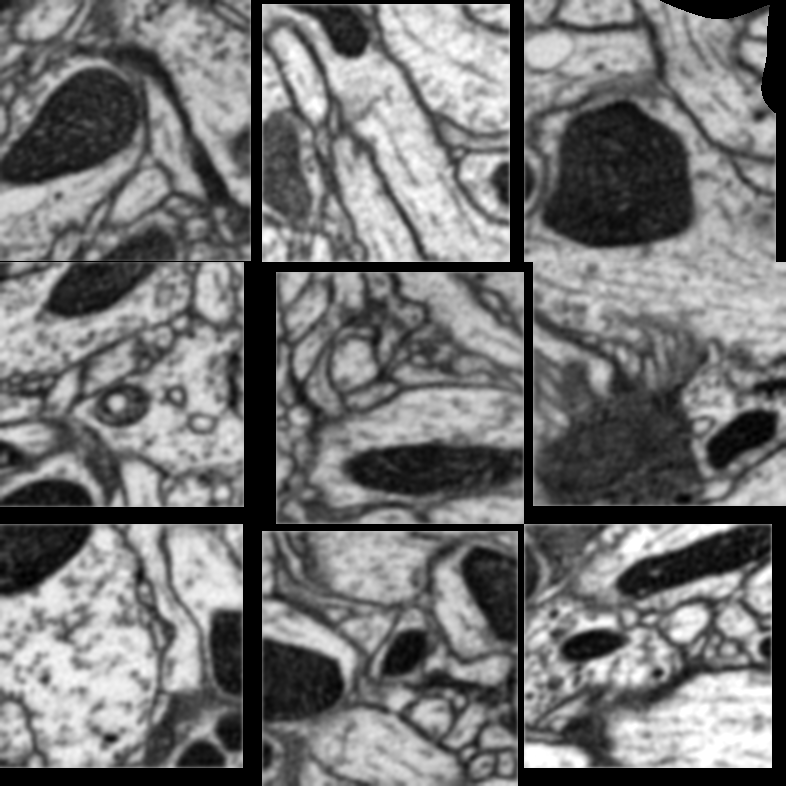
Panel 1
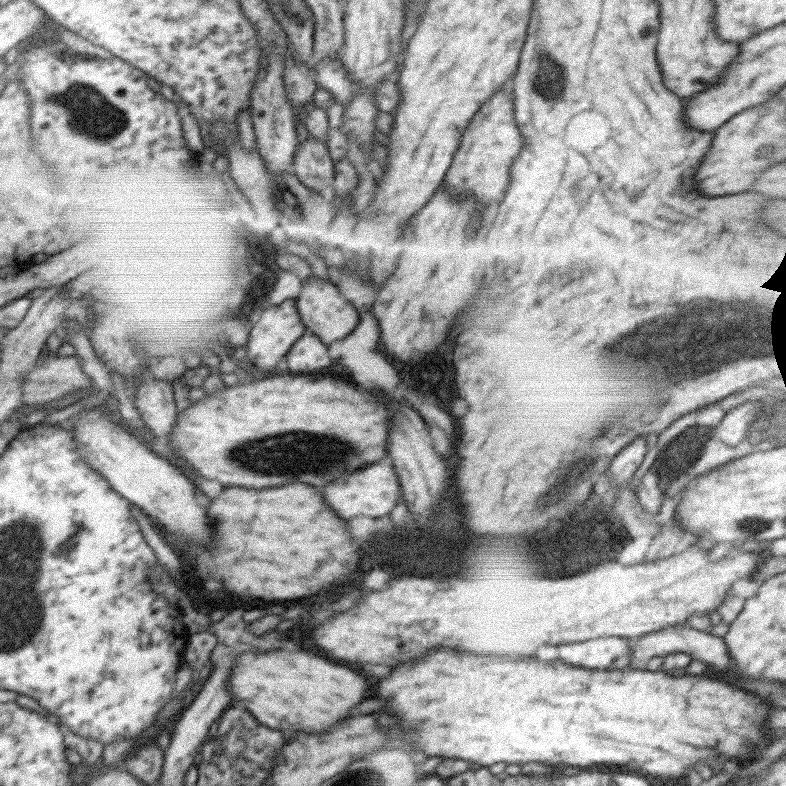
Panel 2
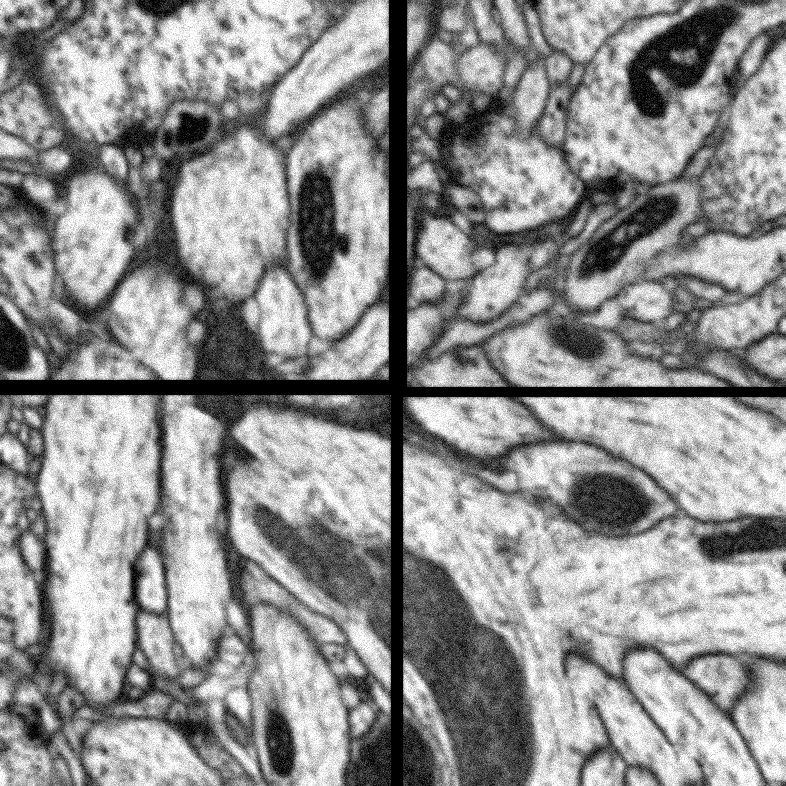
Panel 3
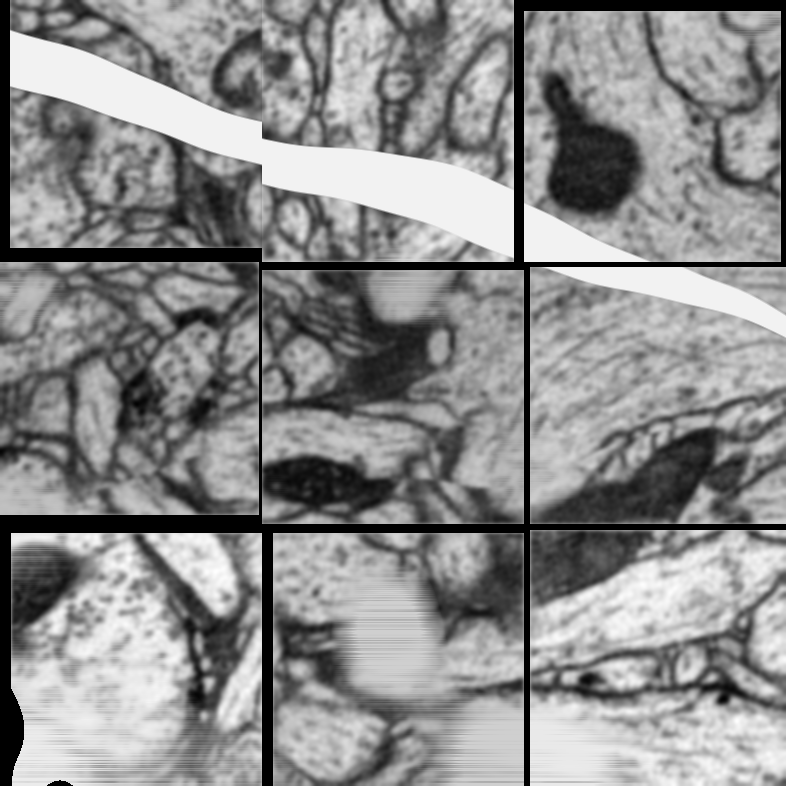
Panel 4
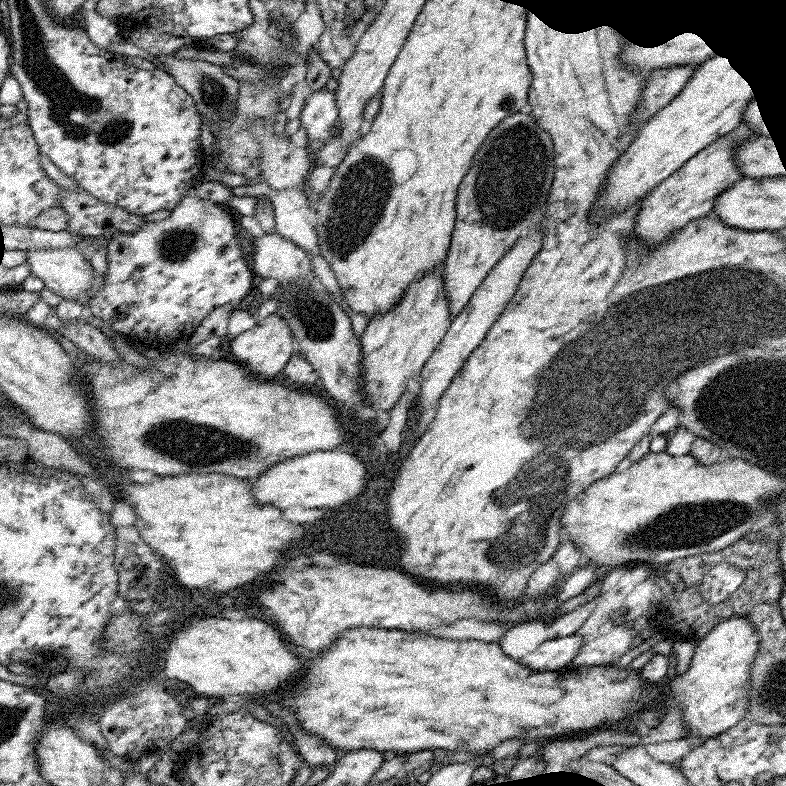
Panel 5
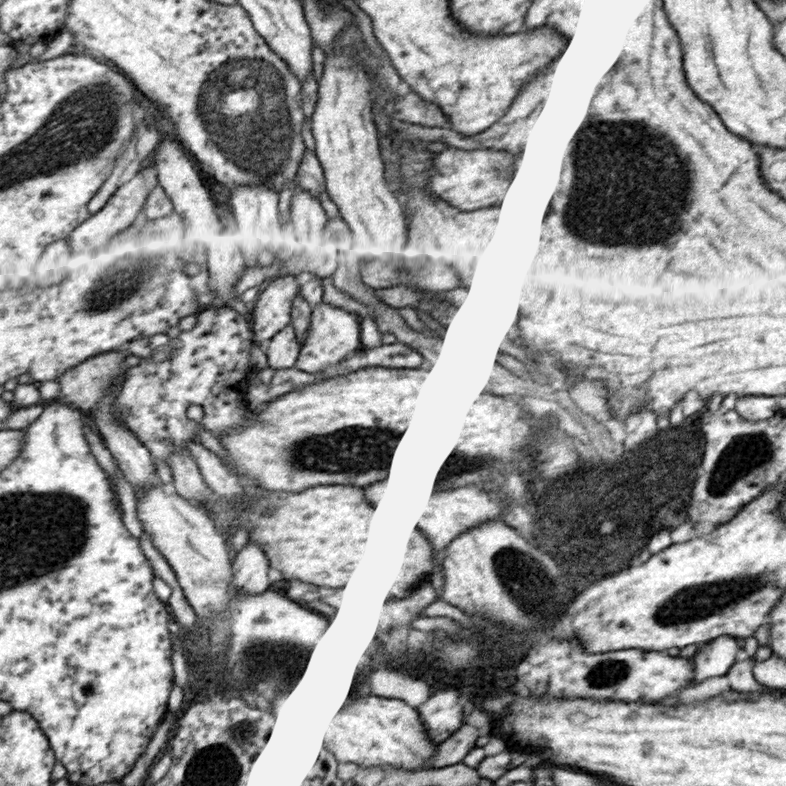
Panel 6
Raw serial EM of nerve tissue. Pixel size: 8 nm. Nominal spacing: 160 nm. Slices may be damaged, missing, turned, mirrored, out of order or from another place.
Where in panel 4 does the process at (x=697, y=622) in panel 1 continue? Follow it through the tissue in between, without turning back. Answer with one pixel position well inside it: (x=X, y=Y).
(x=694, y=660)

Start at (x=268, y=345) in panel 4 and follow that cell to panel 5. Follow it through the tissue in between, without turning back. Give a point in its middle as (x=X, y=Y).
(x=264, y=350)

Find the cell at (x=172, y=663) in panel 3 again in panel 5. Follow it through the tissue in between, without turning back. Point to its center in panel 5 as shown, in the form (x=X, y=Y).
(x=606, y=649)

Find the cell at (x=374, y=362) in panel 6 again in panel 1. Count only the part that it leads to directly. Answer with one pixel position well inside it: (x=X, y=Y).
(x=379, y=391)

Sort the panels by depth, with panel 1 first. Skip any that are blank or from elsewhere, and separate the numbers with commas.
1, 6, 4, 2, 3, 5

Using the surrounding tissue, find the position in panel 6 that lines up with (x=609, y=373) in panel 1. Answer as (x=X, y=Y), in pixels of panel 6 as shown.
(x=622, y=397)

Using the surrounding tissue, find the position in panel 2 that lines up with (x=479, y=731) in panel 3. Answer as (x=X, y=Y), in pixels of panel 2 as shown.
(x=726, y=334)

